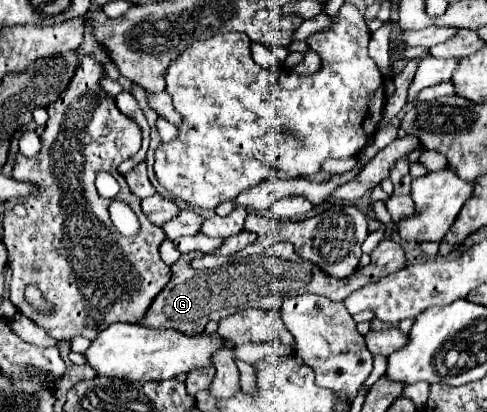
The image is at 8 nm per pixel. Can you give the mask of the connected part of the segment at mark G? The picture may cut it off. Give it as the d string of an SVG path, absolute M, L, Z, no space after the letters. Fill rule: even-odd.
M382 240L370 254L372 262L364 268L358 268L356 272L352 272L350 276L346 278L332 278L328 276L326 272L320 272L320 268L316 268L312 262L300 258L294 250L292 250L292 244L288 242L276 242L272 244L270 248L266 248L264 252L260 254L254 254L254 256L246 256L238 262L230 262L230 264L224 264L220 268L208 268L208 270L194 270L190 266L190 260L192 256L190 254L182 254L180 260L176 264L172 264L172 280L166 284L166 288L152 300L150 308L146 310L146 314L138 320L138 324L144 324L148 328L172 328L172 330L178 330L178 332L184 332L186 336L196 336L200 332L204 332L206 324L210 320L214 322L220 322L224 316L232 316L236 312L242 312L246 308L260 308L260 310L278 310L282 300L288 298L288 296L302 296L302 294L322 294L322 296L328 296L330 300L336 300L336 302L344 302L346 296L350 296L354 290L362 288L364 284L370 284L370 282L376 282L380 280L382 276L388 276L392 272L398 272L400 268L404 268L404 252L402 252L402 246L398 242L392 242L392 240Z

